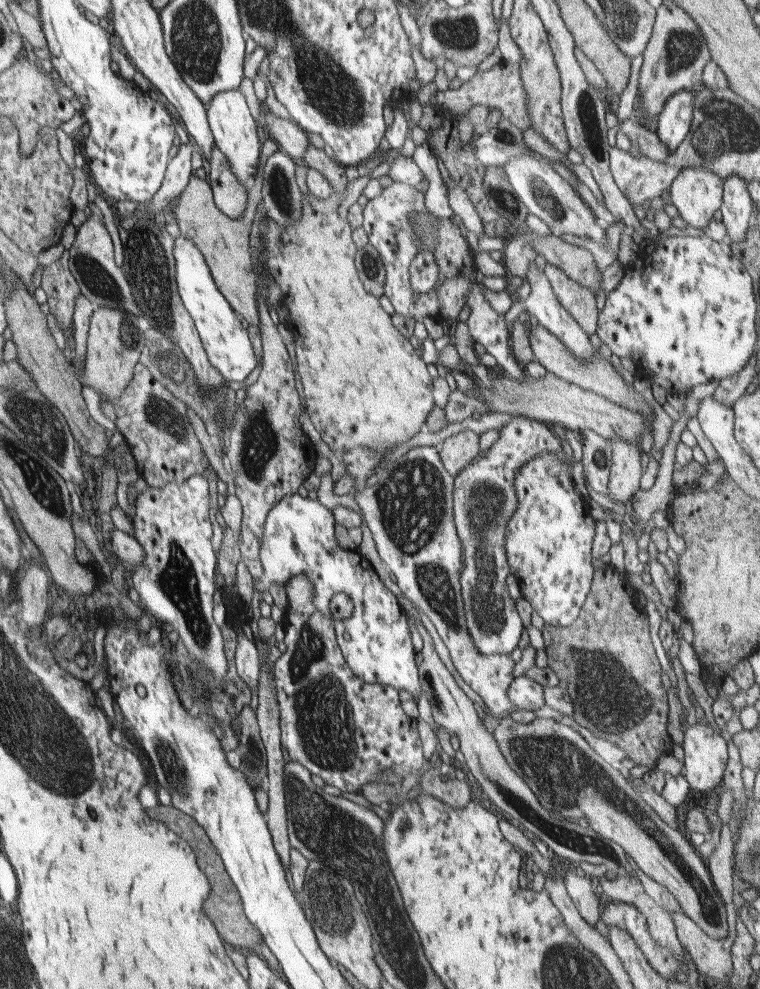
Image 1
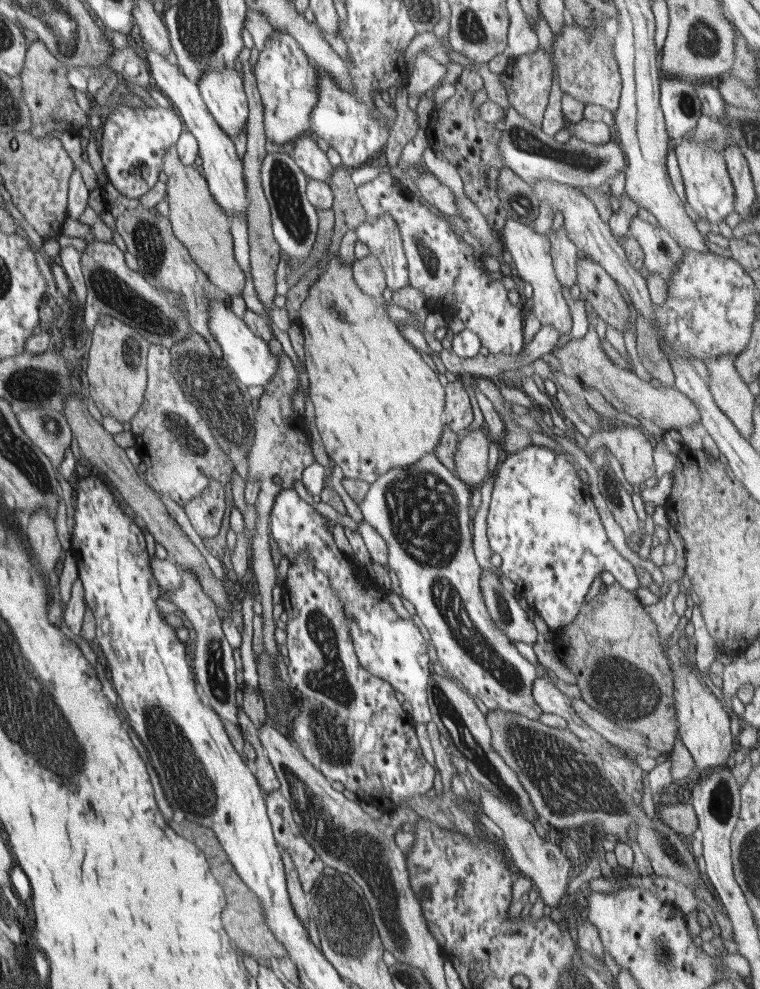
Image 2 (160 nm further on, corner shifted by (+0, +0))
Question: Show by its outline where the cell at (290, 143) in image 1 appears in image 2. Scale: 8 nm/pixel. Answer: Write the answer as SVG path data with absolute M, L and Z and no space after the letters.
M299 134L294 145L292 158L304 171L308 179L319 180L330 184L331 174L335 171L326 157L326 152L316 145L315 137L311 134Z

